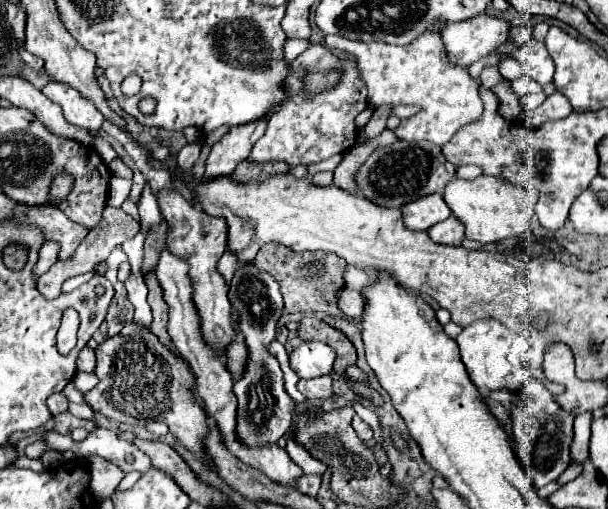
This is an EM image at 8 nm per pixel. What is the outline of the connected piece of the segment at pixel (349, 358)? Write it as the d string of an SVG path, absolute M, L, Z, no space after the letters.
M304 317L304 319L300 321L298 335L300 335L304 341L322 341L322 343L330 345L330 347L334 349L334 353L336 353L340 359L344 359L344 367L334 367L334 371L336 371L338 375L344 375L344 371L346 371L350 365L356 363L356 349L354 349L354 345L350 343L350 339L348 339L342 331L330 327L328 323L324 323L324 321L316 319L316 317Z

